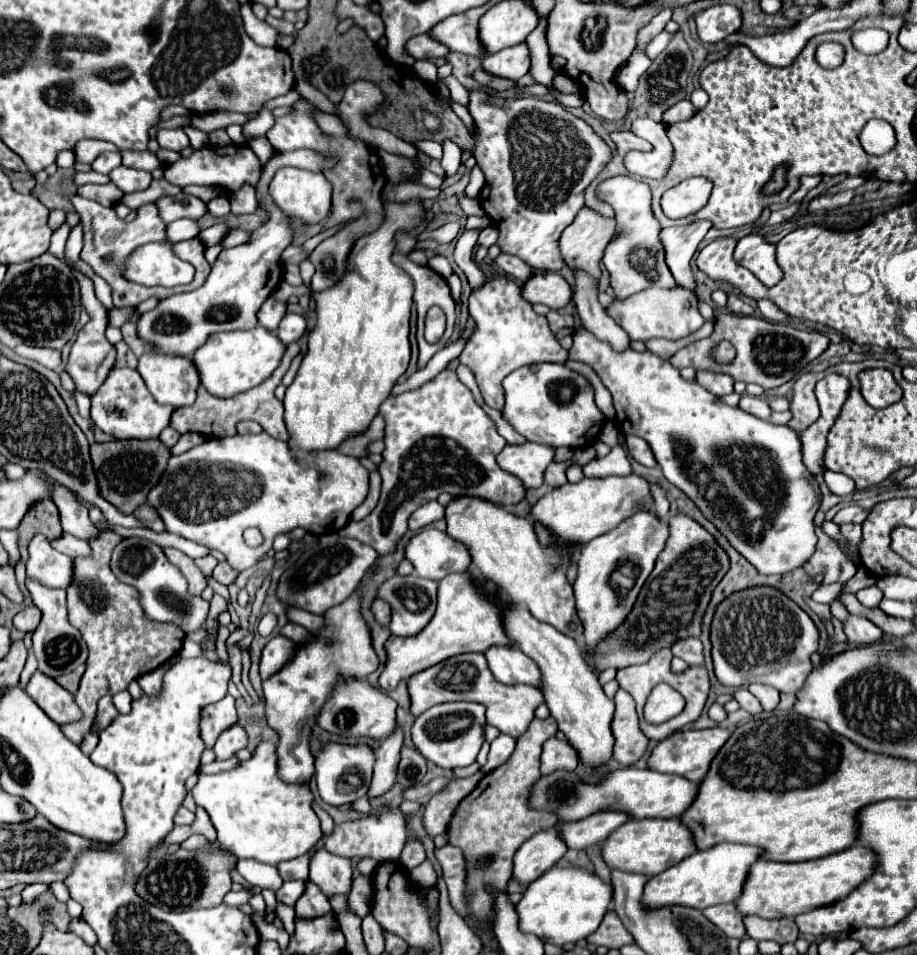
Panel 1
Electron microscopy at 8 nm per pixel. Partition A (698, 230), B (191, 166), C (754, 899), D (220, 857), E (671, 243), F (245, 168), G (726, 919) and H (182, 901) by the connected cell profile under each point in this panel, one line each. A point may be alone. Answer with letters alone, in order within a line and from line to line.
A E
B F
C
D H
G

